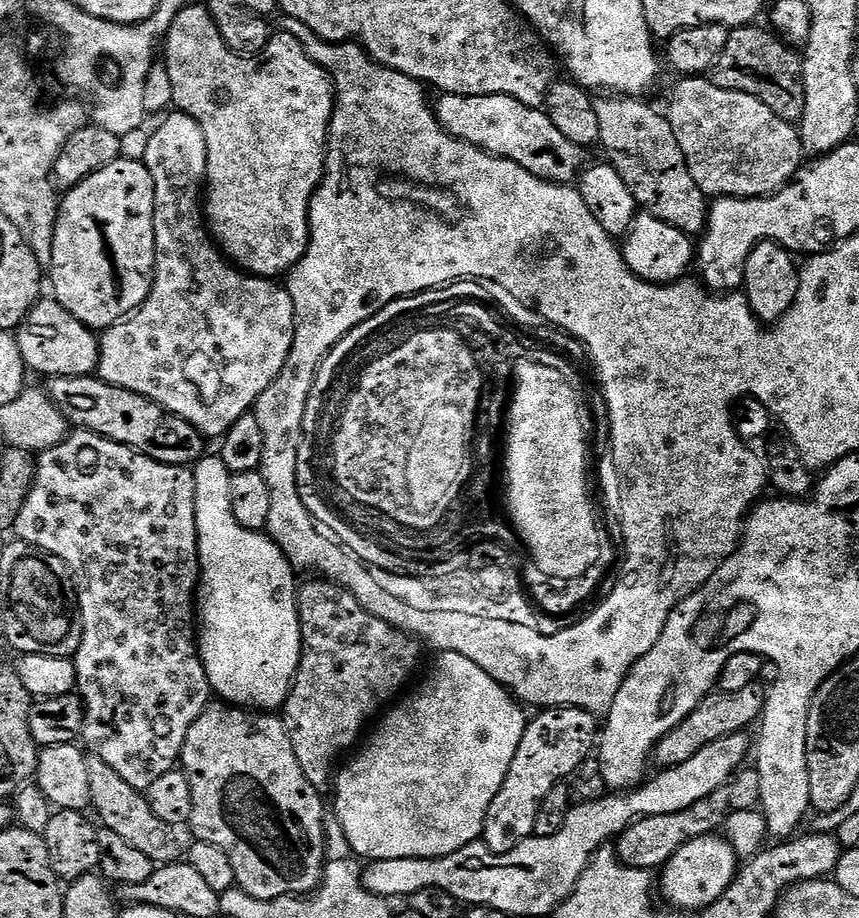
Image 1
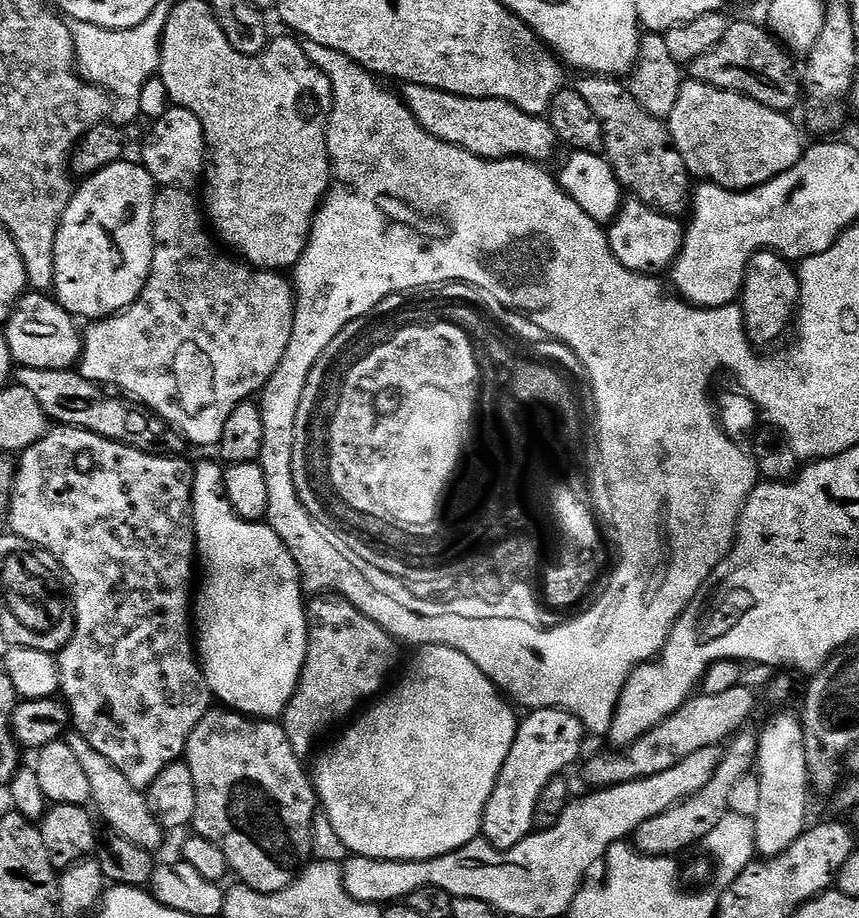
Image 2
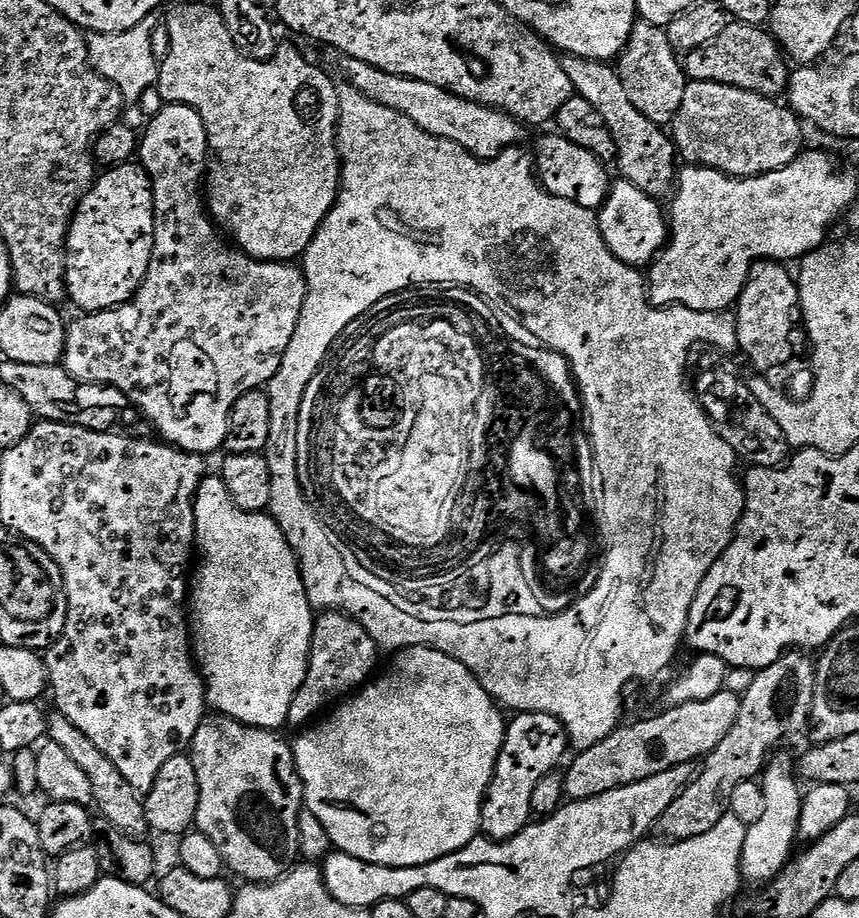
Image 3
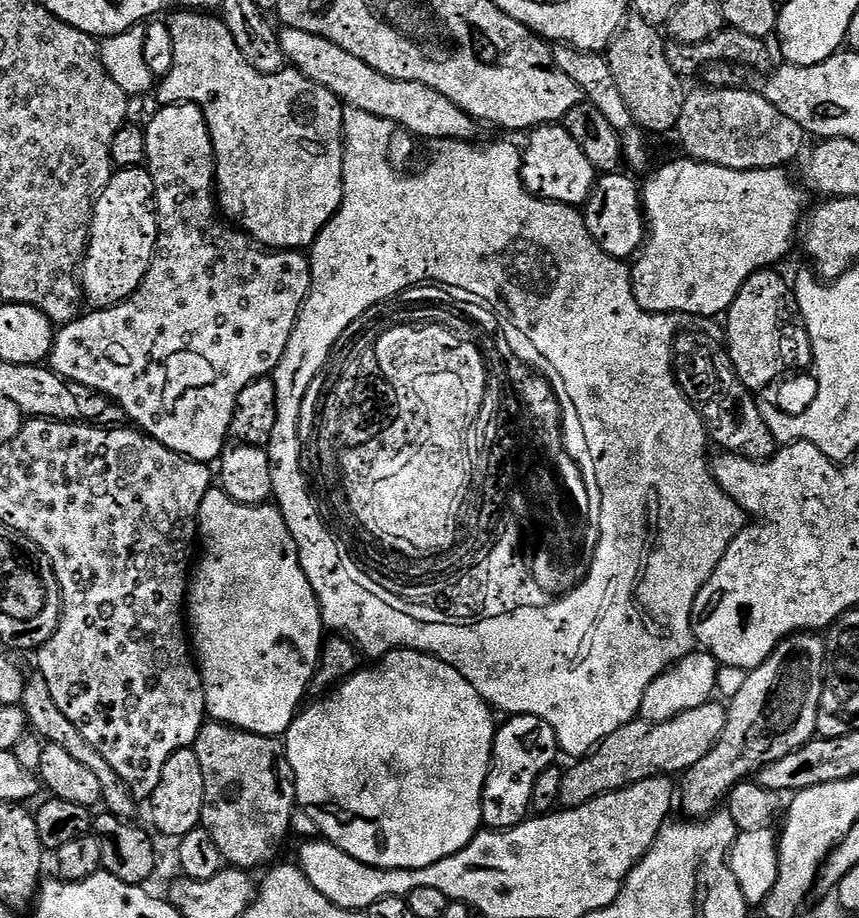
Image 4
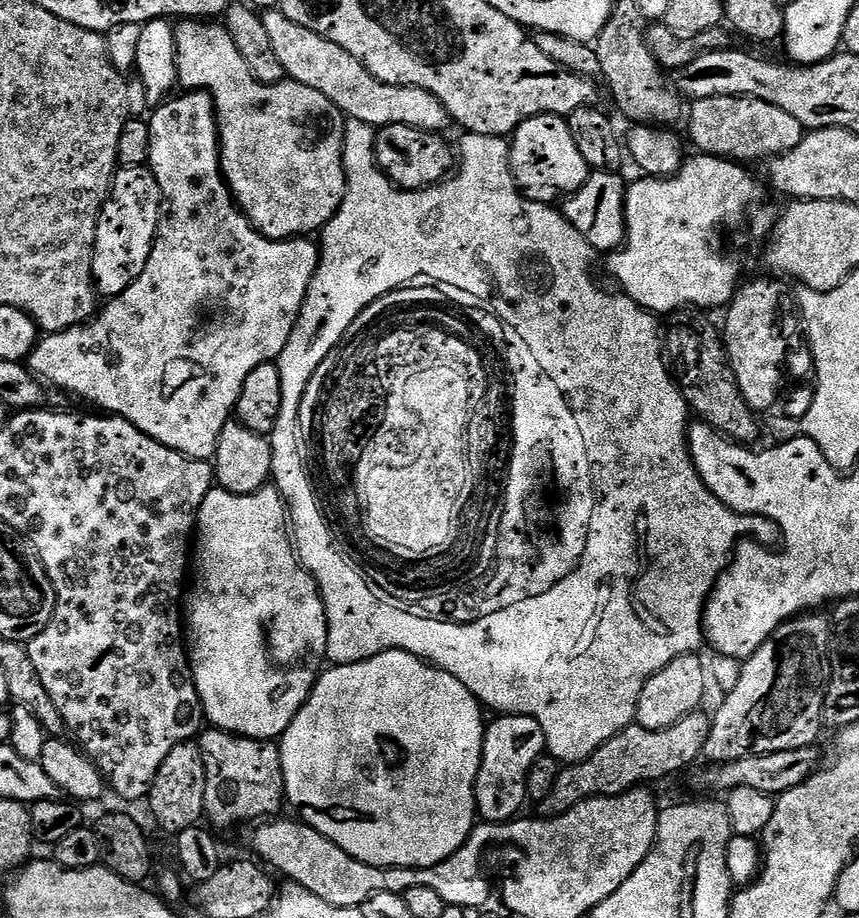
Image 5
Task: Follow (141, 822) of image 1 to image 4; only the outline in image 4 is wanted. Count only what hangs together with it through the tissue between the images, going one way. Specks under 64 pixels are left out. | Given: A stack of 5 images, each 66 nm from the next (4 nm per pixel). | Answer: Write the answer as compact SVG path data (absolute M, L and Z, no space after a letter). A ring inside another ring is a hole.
M32 674L25 679L22 707L28 716L31 731L35 735L54 746L62 746L62 750L67 750L76 761L82 762L82 766L88 767L98 777L98 783L102 785L104 795L103 807L108 807L105 809L111 815L119 816L121 820L131 821L135 817L132 815L135 814L136 807L138 807L136 797L132 795L128 785L122 782L122 778L118 778L118 774L114 774L110 762L106 762L106 758L102 758L102 754L98 754L98 750L94 750L94 746L90 746L90 742L86 742L86 738L82 738L82 730L78 730L78 726L74 726L74 722L70 722L70 718L66 718L66 714L62 714L62 710L58 710L58 702L54 702L46 678L42 678L39 674Z

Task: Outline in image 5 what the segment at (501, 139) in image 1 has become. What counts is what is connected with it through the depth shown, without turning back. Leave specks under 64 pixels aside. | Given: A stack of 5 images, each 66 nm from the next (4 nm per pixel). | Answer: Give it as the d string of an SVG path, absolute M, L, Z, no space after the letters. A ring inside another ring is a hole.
M268 10L262 17L266 34L270 34L270 46L274 46L278 62L282 62L285 77L326 94L326 98L330 98L348 120L366 122L377 130L388 130L393 124L401 124L437 134L443 133L443 128L450 124L446 106L442 106L434 94L414 86L394 86L374 78L374 74L370 74L354 54L346 54L342 46L334 46L334 42L322 38L322 34L314 34L314 30L290 22L284 12Z

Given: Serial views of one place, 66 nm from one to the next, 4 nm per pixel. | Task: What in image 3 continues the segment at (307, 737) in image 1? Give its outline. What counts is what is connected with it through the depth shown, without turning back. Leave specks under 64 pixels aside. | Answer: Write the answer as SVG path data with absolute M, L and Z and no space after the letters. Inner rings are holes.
M342 612L319 613L312 626L312 649L308 655L306 678L298 694L294 694L294 702L290 702L288 724L296 727L296 730L303 729L325 710L363 688L377 671L376 655L378 649L374 638L370 638L370 634L362 630L358 621Z

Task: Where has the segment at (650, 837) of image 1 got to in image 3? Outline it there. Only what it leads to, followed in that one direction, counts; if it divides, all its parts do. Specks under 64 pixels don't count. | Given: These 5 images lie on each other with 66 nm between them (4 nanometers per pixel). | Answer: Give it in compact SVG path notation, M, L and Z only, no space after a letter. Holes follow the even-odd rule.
M789 650L770 666L759 669L755 673L752 685L740 696L738 722L734 722L730 734L726 734L726 738L718 742L716 749L704 757L690 783L680 791L679 798L670 802L670 806L666 806L666 814L662 814L658 825L658 832L664 835L661 837L669 841L685 840L698 838L698 834L706 834L709 830L714 830L714 826L718 826L718 822L722 822L722 818L729 815L728 803L730 794L734 794L735 788L747 780L756 780L763 773L770 759L770 753L773 751L771 748L775 744L782 743L787 736L792 736L803 728L805 731L809 727L814 706L817 661L813 657L811 660L808 656L811 655L804 650Z

